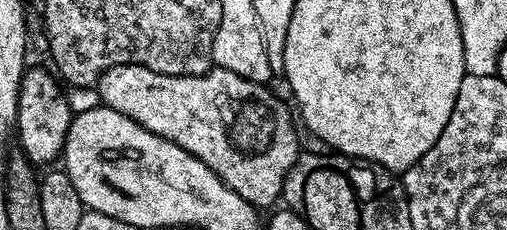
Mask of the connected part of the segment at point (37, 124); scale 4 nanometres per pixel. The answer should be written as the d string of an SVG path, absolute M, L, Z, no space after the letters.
M38 67L27 68L20 79L20 89L17 93L16 136L18 135L20 139L21 152L24 152L34 165L48 163L61 156L64 150L65 137L69 133L70 123L74 116L74 109L71 109L58 85L59 80L50 71L49 73Z

